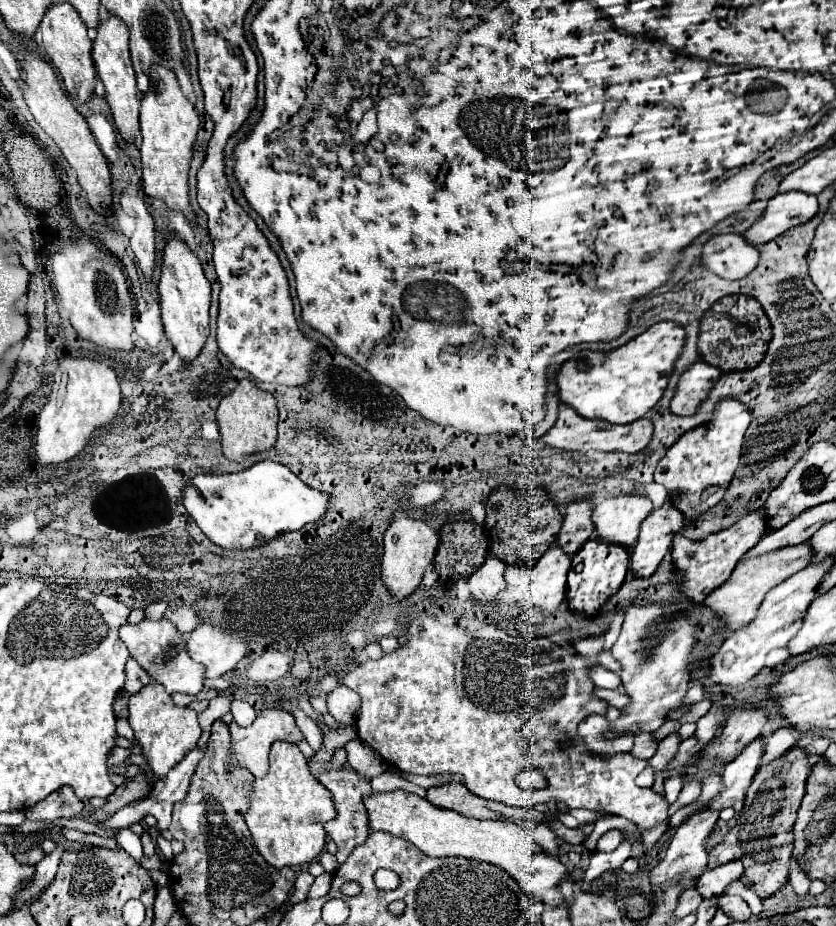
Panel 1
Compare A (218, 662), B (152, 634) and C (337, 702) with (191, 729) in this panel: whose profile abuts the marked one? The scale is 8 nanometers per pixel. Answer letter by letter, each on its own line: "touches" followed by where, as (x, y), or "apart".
A: apart
B: touches (162, 686)
C: apart

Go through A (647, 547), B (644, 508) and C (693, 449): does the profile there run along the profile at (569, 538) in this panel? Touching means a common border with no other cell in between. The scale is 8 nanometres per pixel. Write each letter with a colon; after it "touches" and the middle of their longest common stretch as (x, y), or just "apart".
A: apart
B: touches (591, 517)
C: apart

